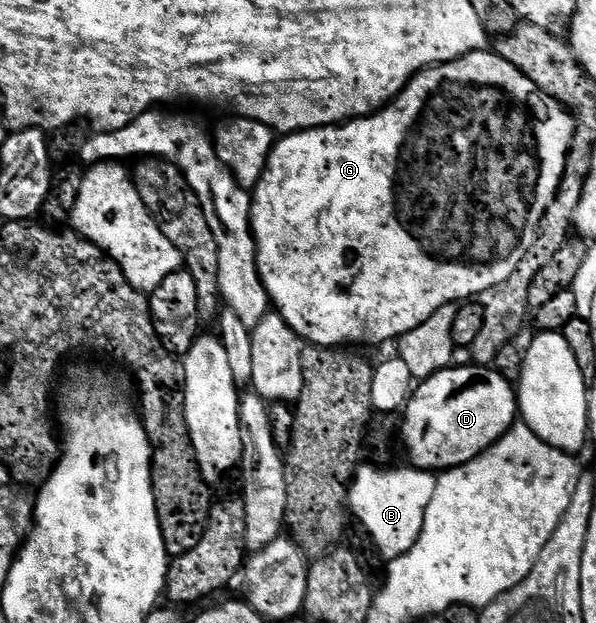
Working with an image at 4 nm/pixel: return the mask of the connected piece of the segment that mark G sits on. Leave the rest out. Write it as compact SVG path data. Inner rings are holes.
M487 48L420 71L393 102L364 118L285 135L270 154L262 179L253 187L250 204L250 226L258 245L258 271L273 309L309 345L350 348L361 342L393 343L424 324L440 308L489 295L519 268L536 240L544 214L561 186L574 129L575 115L569 109L542 92L520 68L512 68L508 60Z

